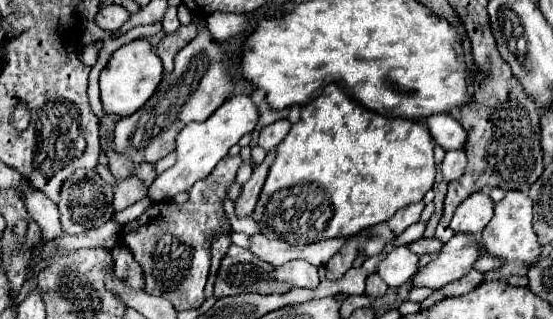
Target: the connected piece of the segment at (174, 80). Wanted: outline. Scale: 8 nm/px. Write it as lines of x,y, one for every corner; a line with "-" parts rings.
200,30
196,38
184,46
174,62
174,72
166,74
154,96
132,116
120,118
114,126
114,150
126,154
136,166
142,162
156,164
176,146
178,132
190,122
204,122
224,100
230,98
234,84
226,76
228,66
222,62
222,50
208,30

